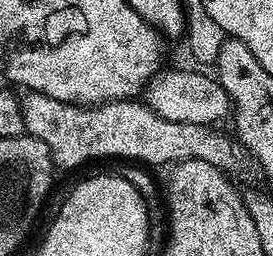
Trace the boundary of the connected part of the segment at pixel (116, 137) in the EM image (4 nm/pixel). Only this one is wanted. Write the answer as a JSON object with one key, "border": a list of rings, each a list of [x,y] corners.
{"border":[[[31,92],[21,97],[20,103],[26,132],[48,146],[51,158],[59,169],[78,168],[81,164],[88,163],[89,160],[102,160],[105,156],[119,156],[120,159],[126,160],[122,162],[137,162],[142,166],[151,166],[150,164],[173,166],[179,164],[181,160],[199,160],[208,162],[230,174],[233,173],[233,168],[241,166],[242,156],[244,157],[244,149],[237,139],[230,137],[229,140],[224,133],[218,132],[222,130],[217,127],[192,122],[168,122],[168,118],[160,118],[158,114],[146,107],[145,103],[134,98],[116,100],[108,104],[83,106],[60,102],[56,98],[48,98],[39,92]]]}

